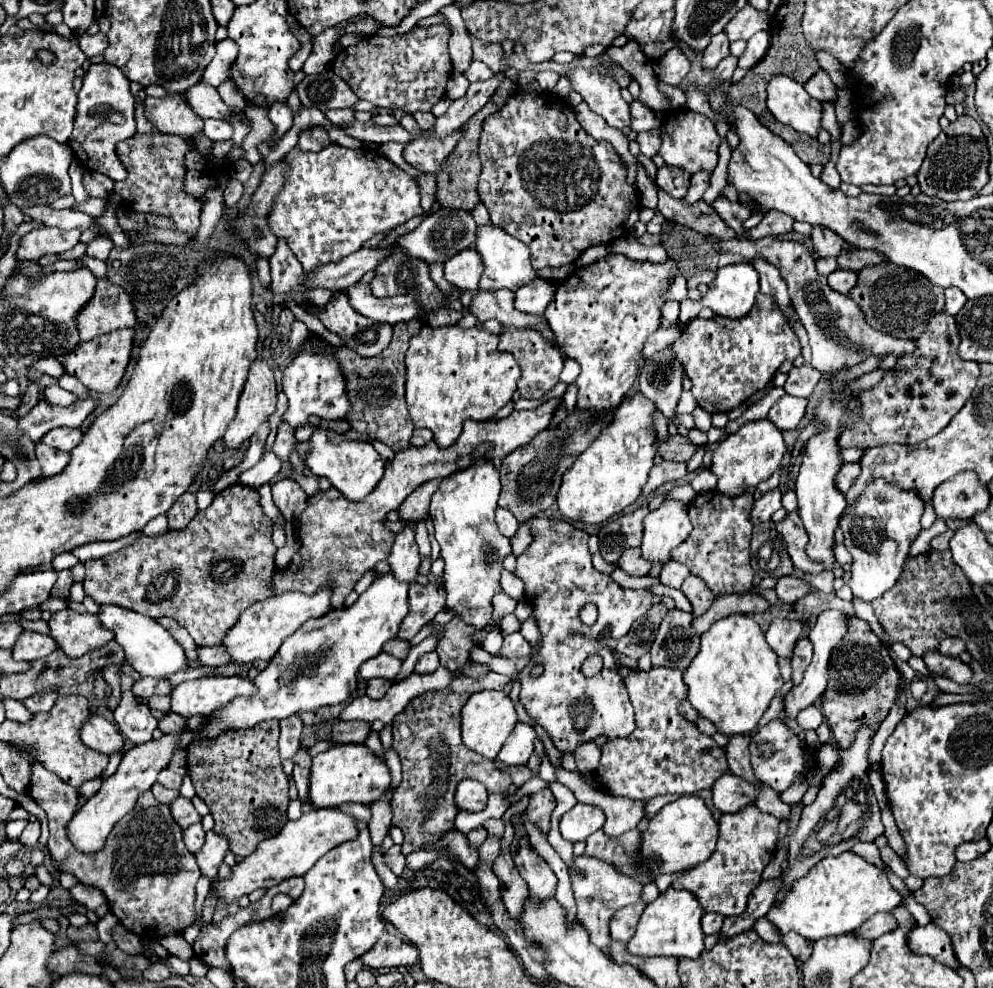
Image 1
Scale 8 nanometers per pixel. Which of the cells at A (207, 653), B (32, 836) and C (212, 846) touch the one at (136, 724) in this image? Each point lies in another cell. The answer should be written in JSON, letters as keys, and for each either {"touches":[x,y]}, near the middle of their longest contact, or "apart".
{"A":"apart","B":"apart","C":"apart"}

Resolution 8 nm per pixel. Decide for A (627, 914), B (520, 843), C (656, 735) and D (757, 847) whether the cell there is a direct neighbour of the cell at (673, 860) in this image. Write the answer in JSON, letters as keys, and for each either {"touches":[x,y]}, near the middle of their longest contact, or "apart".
{"A":"apart","B":"apart","C":{"touches":[688,795]},"D":{"touches":[711,853]}}

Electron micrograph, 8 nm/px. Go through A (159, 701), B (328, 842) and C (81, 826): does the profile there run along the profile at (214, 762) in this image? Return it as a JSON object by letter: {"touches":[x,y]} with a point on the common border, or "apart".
{"A":"apart","B":{"touches":[264,840]},"C":{"touches":[190,742]}}

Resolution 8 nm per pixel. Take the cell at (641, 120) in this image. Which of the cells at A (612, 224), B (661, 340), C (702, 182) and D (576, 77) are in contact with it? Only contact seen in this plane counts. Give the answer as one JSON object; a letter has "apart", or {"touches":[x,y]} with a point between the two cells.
{"A":"apart","B":"apart","C":"apart","D":{"touches":[629,114]}}

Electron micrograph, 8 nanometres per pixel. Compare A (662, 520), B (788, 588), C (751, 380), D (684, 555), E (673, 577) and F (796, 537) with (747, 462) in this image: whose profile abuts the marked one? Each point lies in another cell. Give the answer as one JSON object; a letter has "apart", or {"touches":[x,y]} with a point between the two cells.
{"A":"apart","B":"apart","C":"apart","D":{"touches":[729,496]},"E":"apart","F":"apart"}

